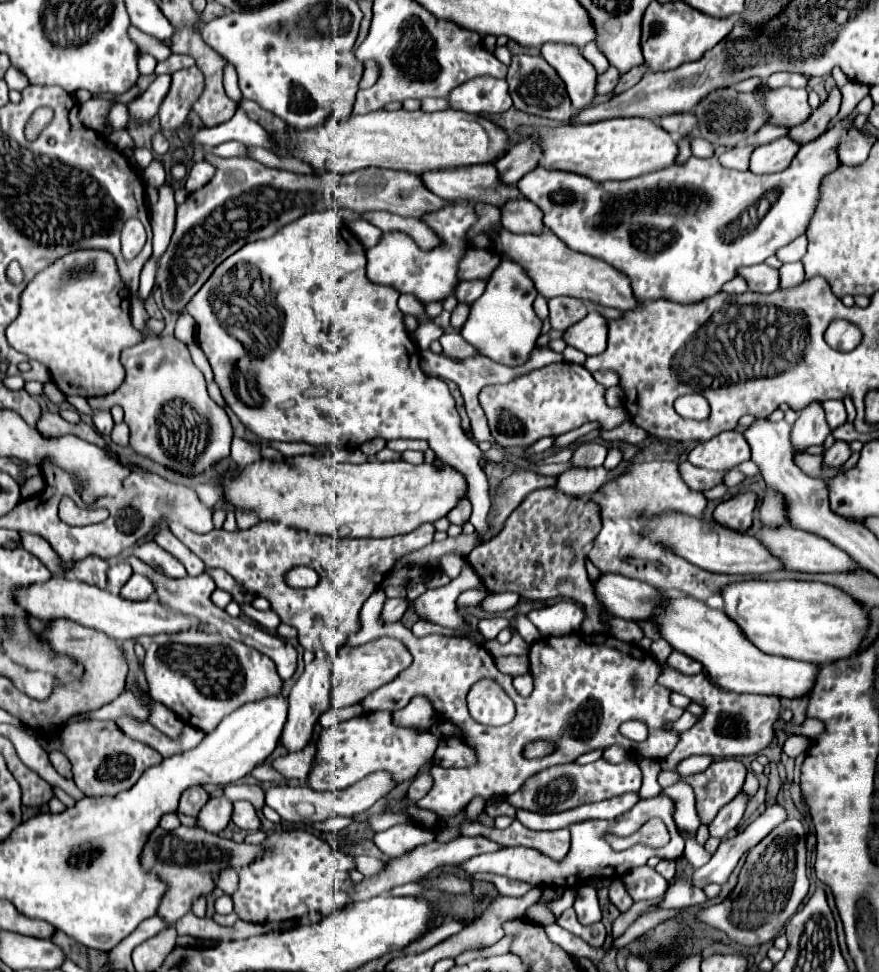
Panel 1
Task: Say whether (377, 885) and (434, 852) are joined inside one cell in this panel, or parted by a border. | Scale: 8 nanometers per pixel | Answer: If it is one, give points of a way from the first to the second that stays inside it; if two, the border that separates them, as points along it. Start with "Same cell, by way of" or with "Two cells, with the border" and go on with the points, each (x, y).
Same cell, by way of (407, 872)

